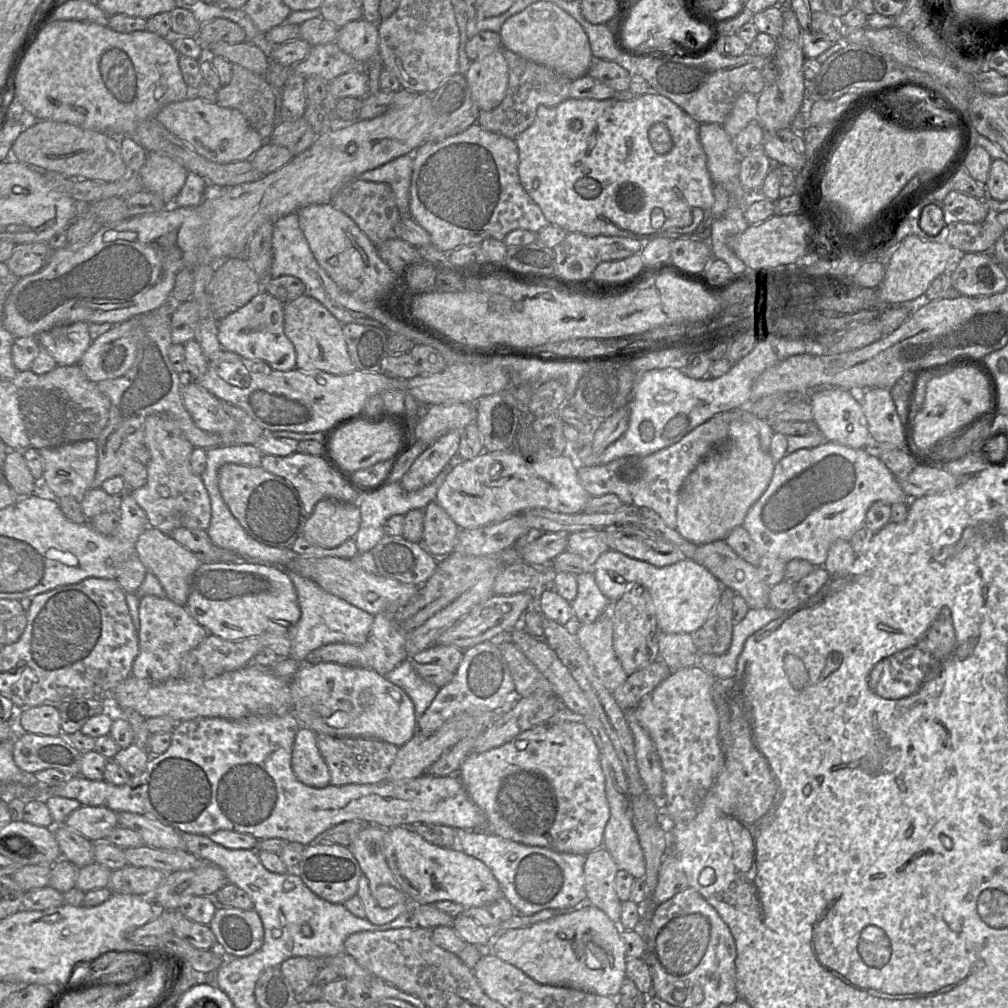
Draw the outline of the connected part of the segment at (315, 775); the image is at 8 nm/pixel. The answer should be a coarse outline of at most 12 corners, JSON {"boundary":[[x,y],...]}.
{"boundary":[[297,732],[291,766],[313,788],[330,784],[317,734]]}

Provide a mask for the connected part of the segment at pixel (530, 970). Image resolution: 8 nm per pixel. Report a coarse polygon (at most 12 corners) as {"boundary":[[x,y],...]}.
{"boundary":[[583,904],[490,952],[540,984],[613,997],[619,925]]}

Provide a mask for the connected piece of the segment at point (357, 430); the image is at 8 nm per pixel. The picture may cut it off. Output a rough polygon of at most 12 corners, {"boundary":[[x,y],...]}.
{"boundary":[[389,422],[344,426],[327,441],[342,472],[389,460],[399,444]]}

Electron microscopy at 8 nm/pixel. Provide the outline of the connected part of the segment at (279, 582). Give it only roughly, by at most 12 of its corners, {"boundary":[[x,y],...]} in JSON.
{"boundary":[[202,562],[185,607],[225,640],[287,635],[301,617],[288,572]]}

